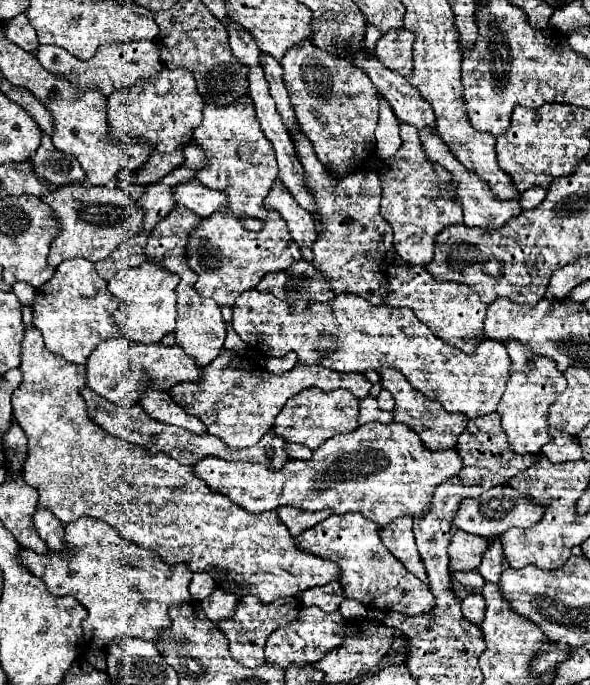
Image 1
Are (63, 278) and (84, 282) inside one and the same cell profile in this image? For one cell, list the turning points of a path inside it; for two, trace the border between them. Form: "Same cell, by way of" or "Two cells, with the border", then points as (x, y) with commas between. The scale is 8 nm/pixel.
Same cell, by way of (75, 276)

